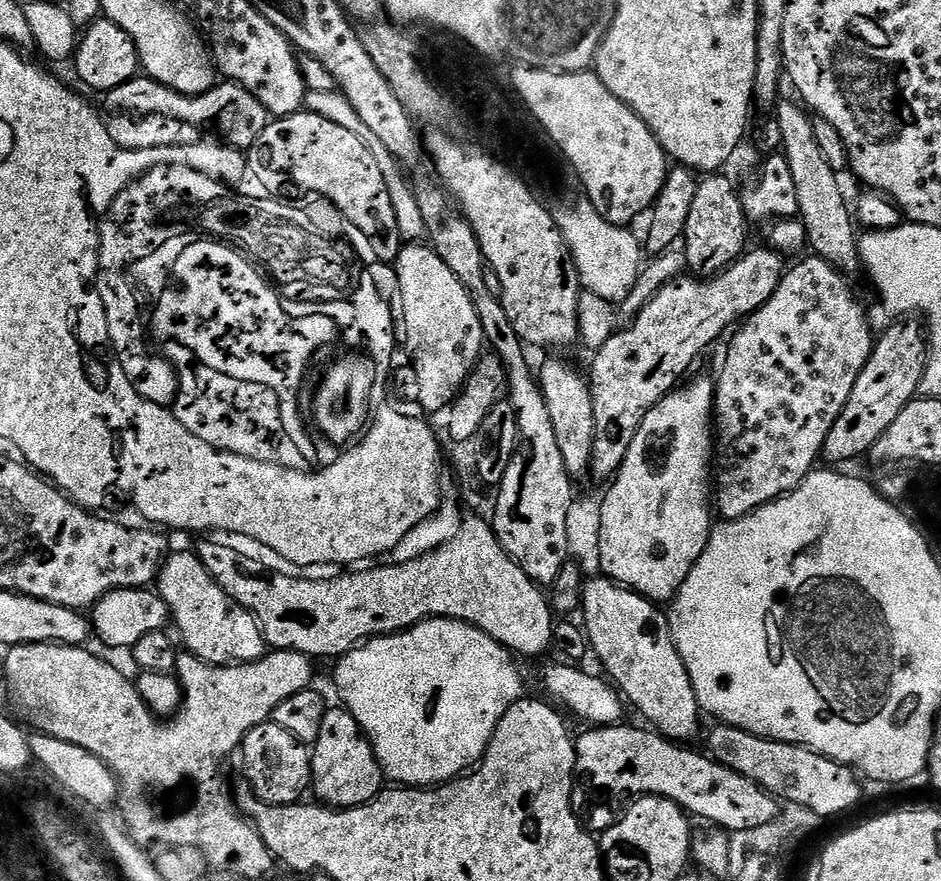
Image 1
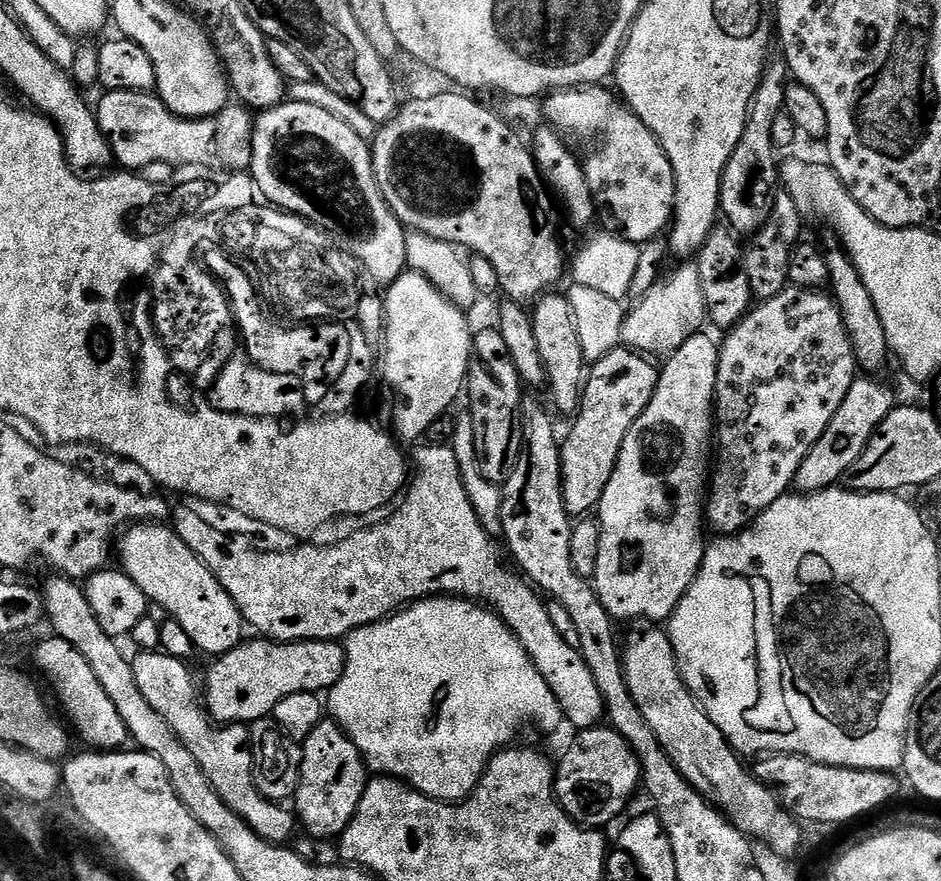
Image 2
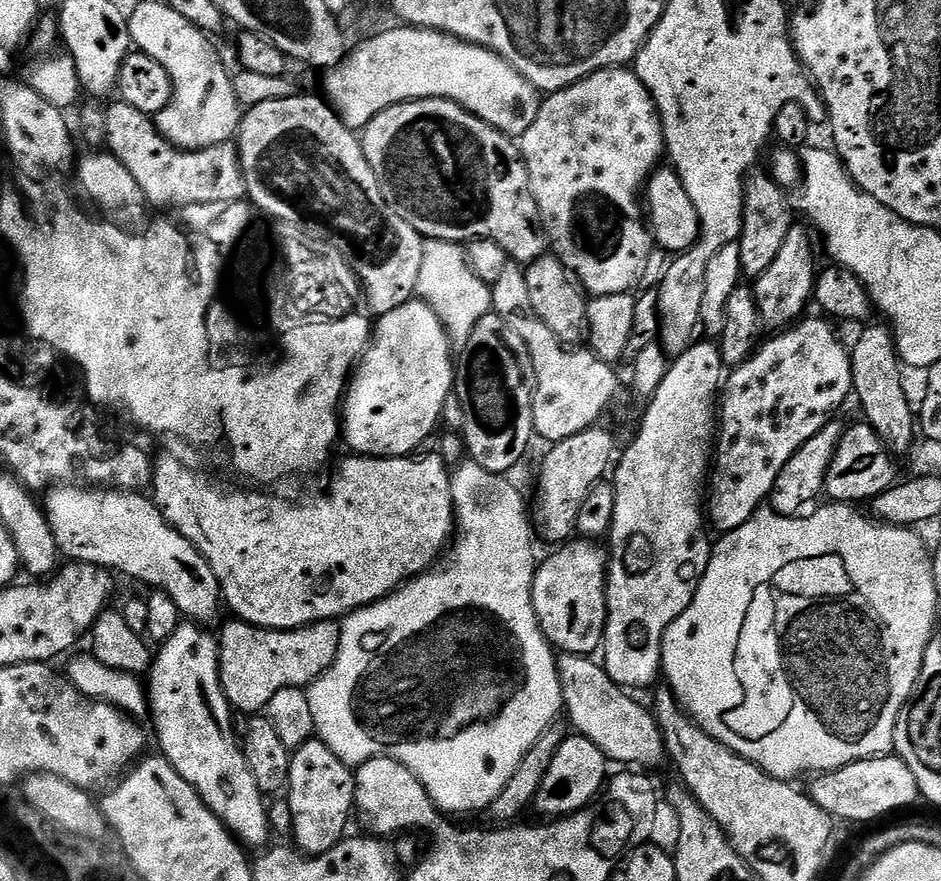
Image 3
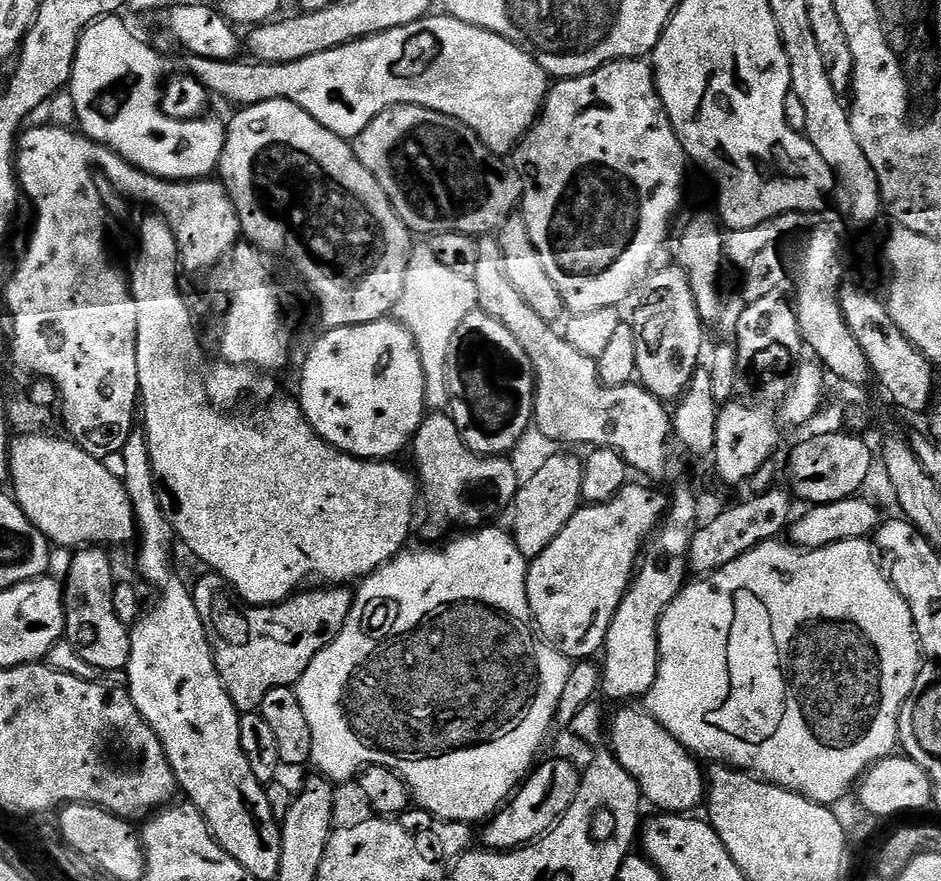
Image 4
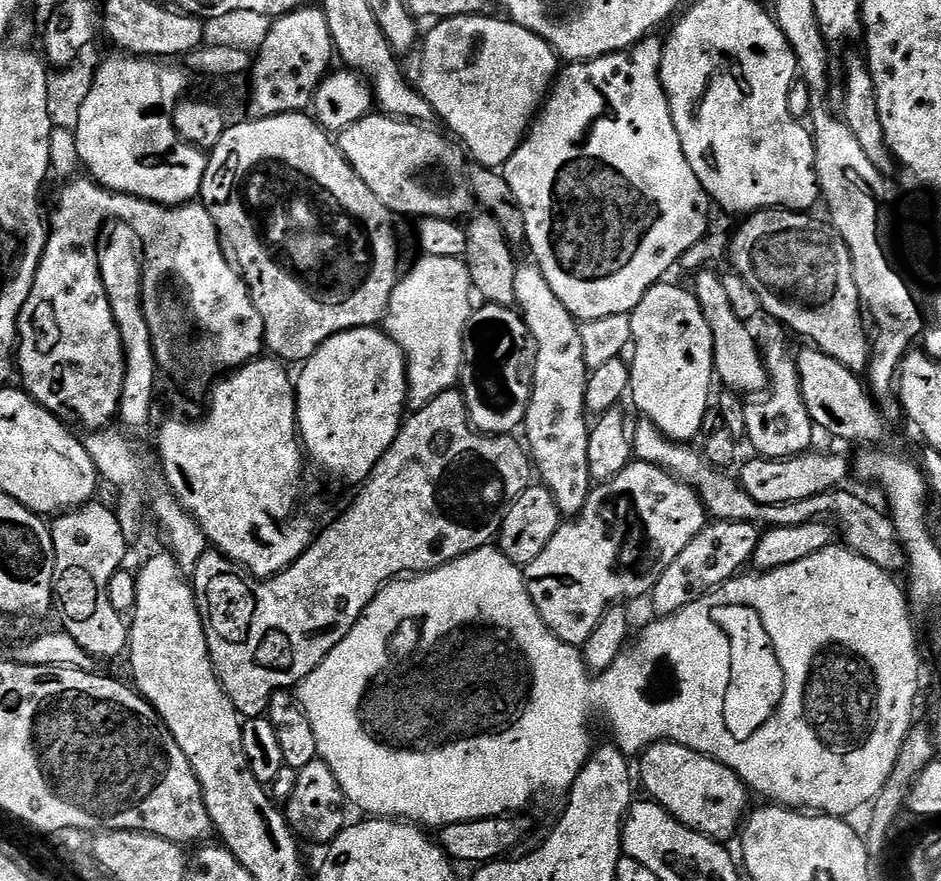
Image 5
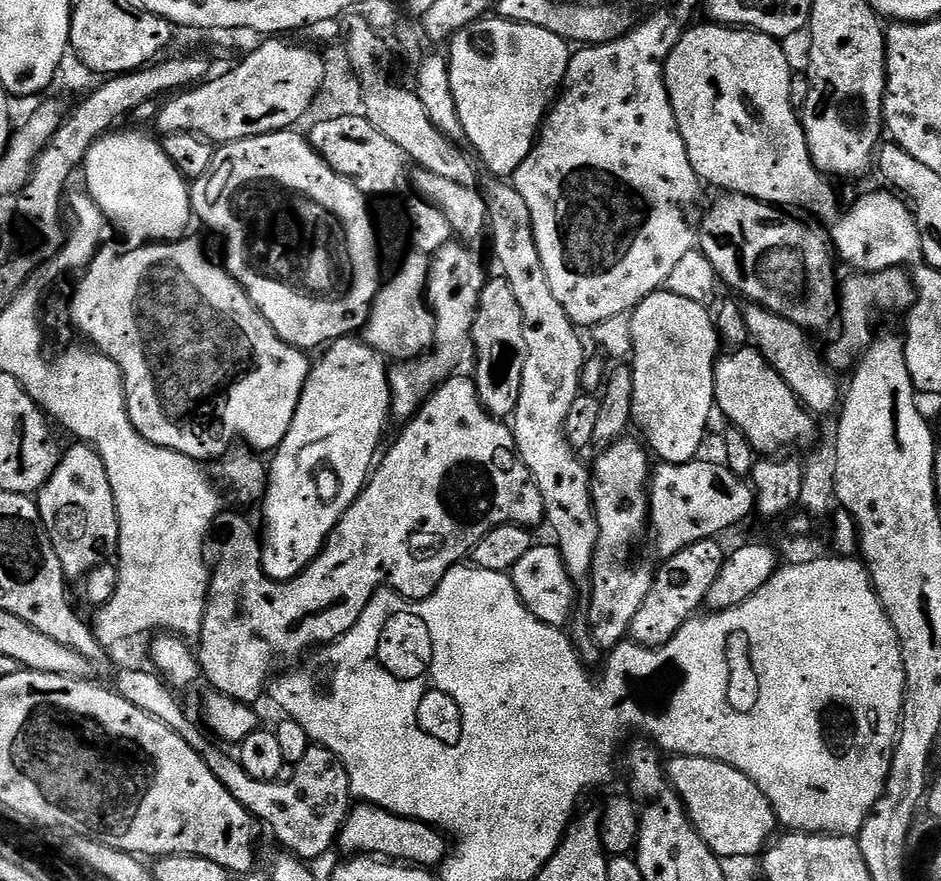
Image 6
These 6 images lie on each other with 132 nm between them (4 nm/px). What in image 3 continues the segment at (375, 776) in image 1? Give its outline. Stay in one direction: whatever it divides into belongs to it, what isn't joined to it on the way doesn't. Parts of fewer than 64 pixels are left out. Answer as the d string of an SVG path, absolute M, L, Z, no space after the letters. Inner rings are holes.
M319 738L307 740L300 748L291 753L292 761L288 771L288 782L286 785L286 799L293 814L293 832L291 839L296 840L295 847L303 855L311 858L321 856L345 839L348 828L348 815L351 817L356 803L356 777L353 769L334 754Z

